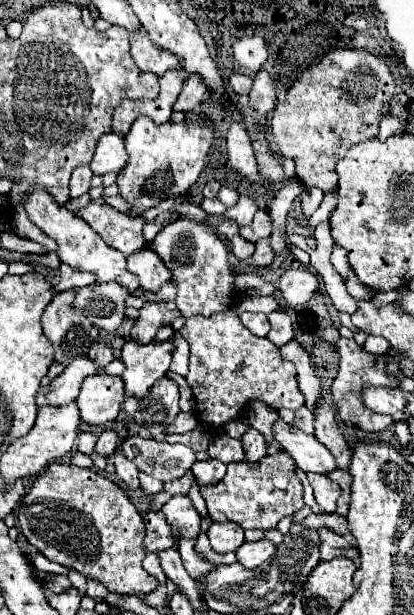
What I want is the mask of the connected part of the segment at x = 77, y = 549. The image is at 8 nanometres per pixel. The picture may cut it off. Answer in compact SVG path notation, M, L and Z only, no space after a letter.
M51 463L33 483L31 491L21 499L17 511L17 523L21 533L27 541L39 549L49 561L55 561L63 567L75 569L85 577L93 577L101 581L109 591L119 595L129 593L151 593L157 587L157 581L149 577L141 561L145 557L143 537L145 537L145 523L135 505L127 499L123 489L113 483L111 479L83 467L75 465L59 465Z

